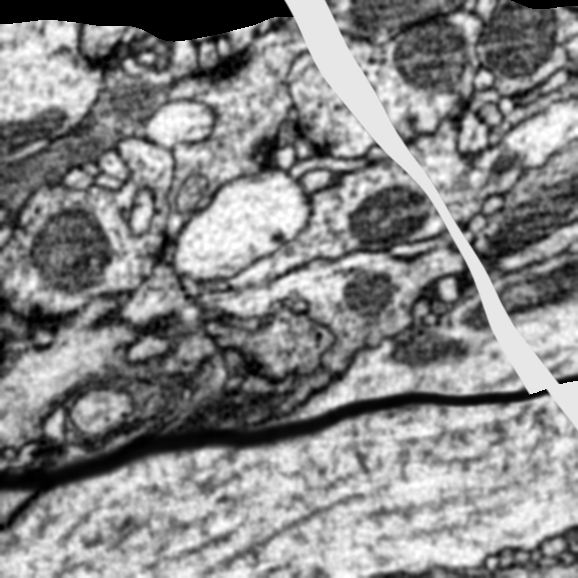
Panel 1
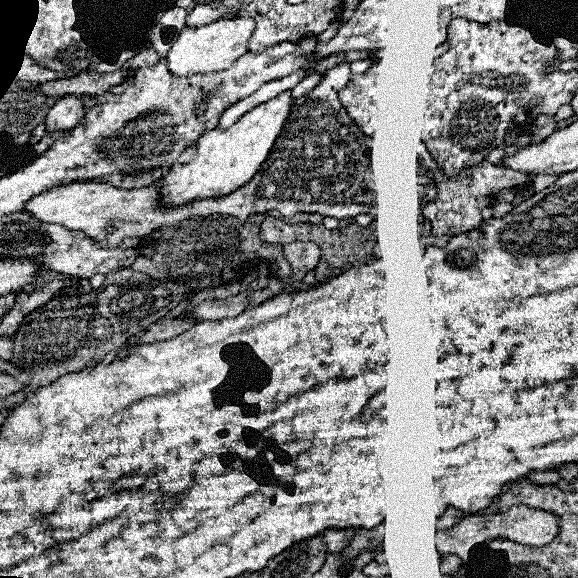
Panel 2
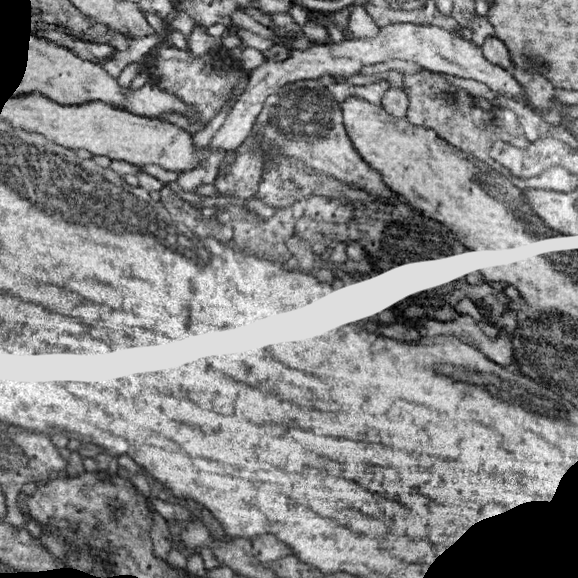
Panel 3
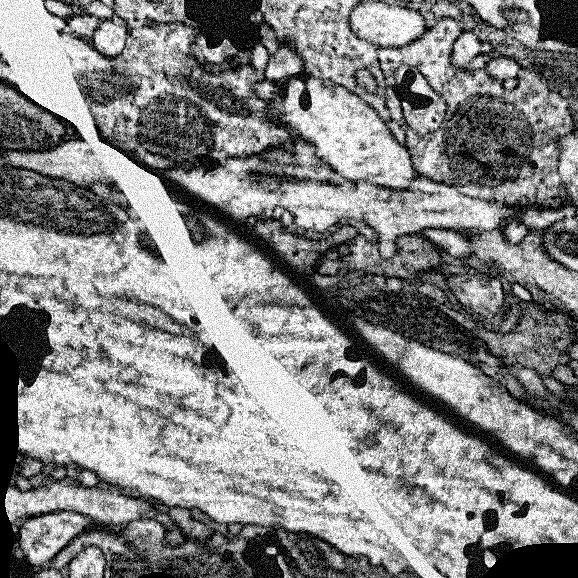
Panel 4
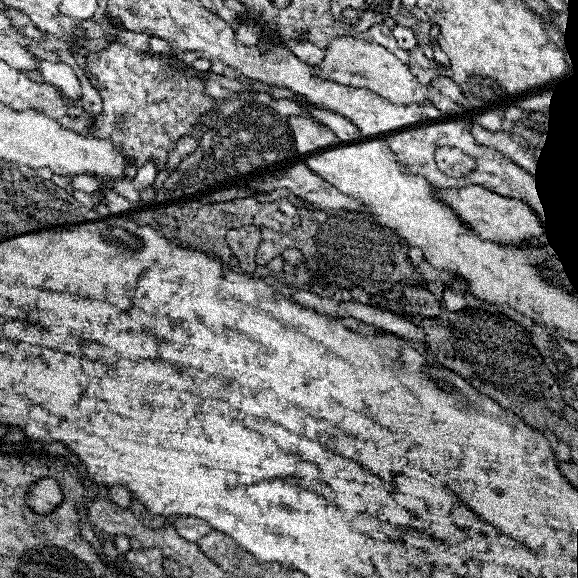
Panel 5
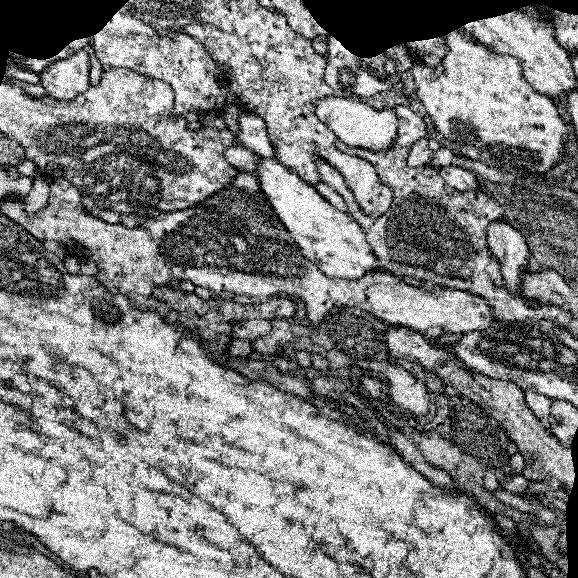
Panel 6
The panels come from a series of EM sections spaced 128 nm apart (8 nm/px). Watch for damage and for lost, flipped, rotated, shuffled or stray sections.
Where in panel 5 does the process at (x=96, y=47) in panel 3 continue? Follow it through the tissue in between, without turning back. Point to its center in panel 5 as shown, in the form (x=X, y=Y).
(x=7, y=49)

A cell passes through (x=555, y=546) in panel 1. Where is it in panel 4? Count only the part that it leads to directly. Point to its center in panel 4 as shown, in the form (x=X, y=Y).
(x=31, y=467)

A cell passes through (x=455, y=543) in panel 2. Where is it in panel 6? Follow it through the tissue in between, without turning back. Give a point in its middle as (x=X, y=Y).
(x=27, y=574)

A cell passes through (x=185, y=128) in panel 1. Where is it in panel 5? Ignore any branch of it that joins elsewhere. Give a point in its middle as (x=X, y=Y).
(x=353, y=61)

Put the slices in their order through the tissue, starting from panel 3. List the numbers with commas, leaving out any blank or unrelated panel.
3, 5, 2, 6, 4, 1

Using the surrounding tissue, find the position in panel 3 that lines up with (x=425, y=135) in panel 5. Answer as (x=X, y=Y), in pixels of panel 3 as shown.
(x=479, y=134)

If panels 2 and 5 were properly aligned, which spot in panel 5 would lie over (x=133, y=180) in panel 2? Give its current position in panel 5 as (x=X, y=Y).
(x=421, y=182)

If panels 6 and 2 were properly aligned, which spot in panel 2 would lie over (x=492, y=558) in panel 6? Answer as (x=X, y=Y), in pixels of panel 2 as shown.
(x=31, y=450)

